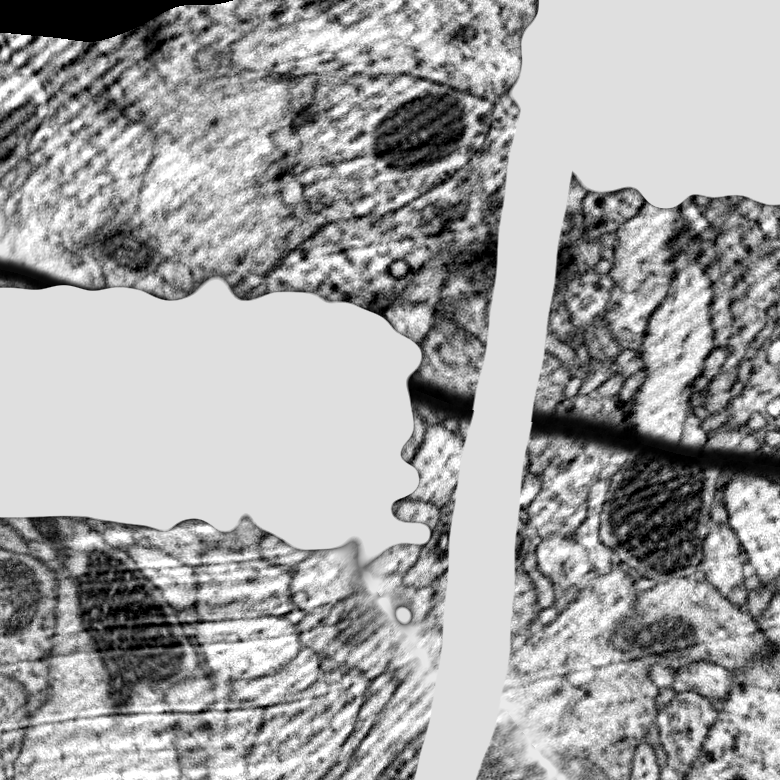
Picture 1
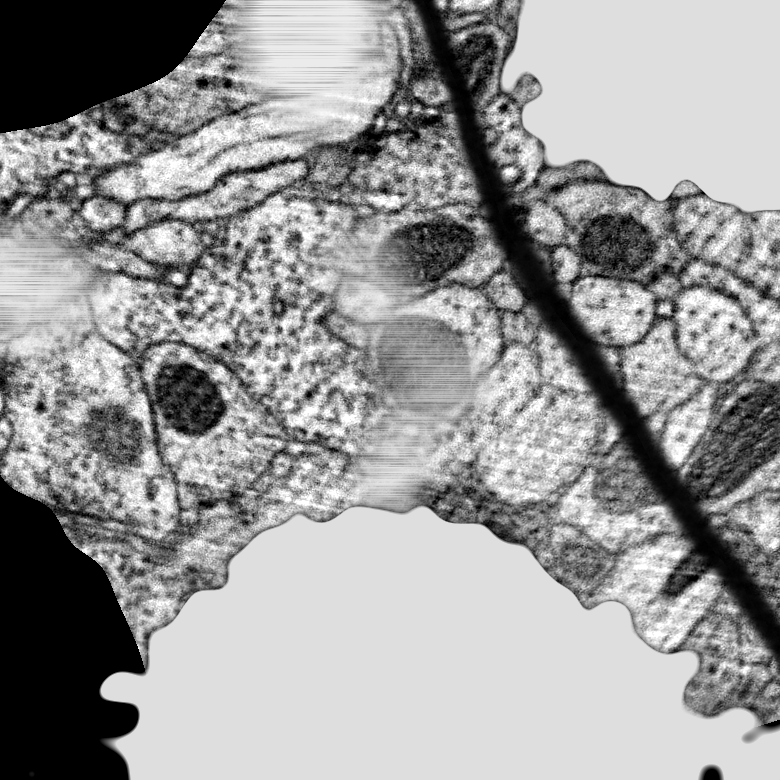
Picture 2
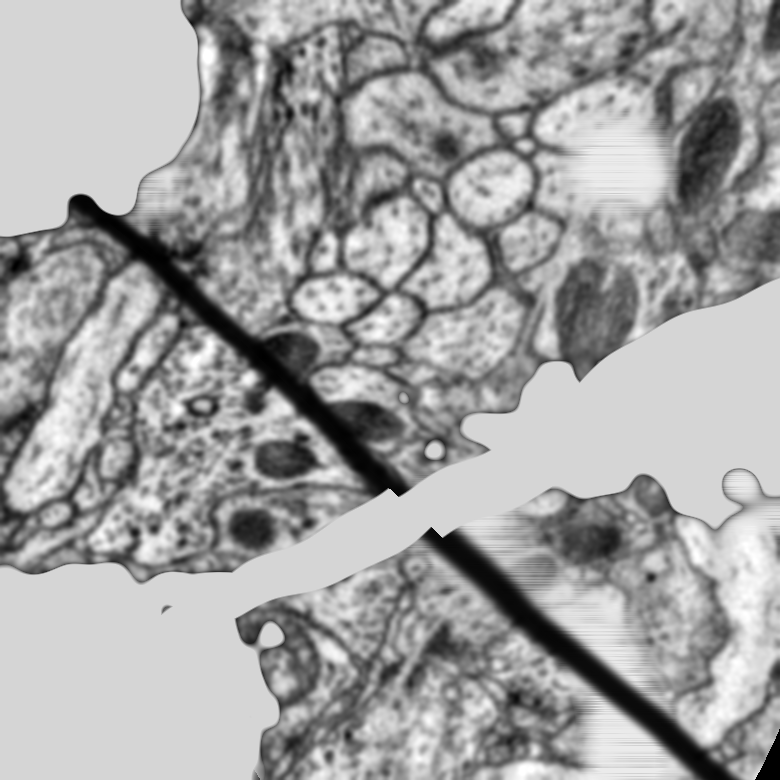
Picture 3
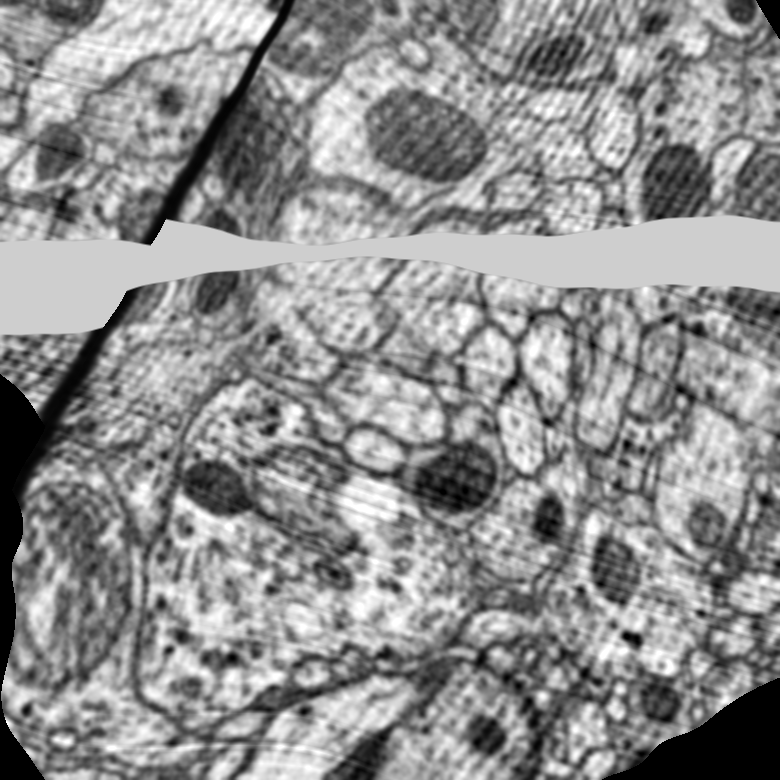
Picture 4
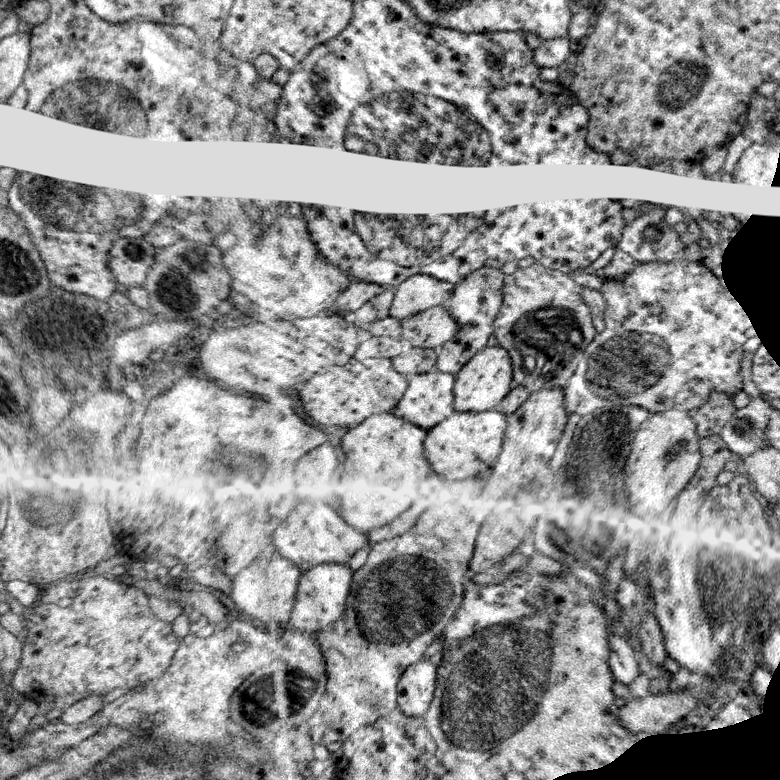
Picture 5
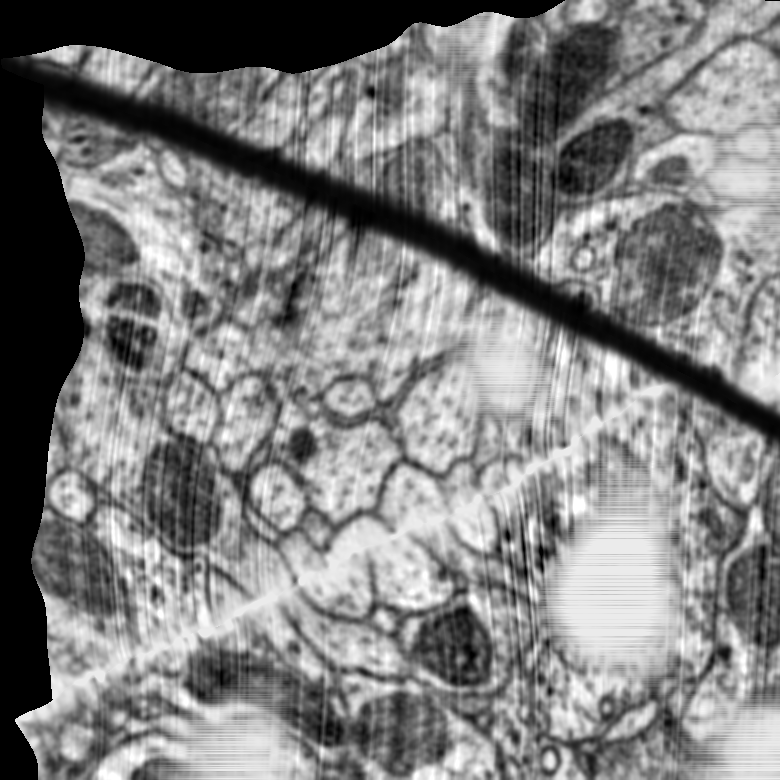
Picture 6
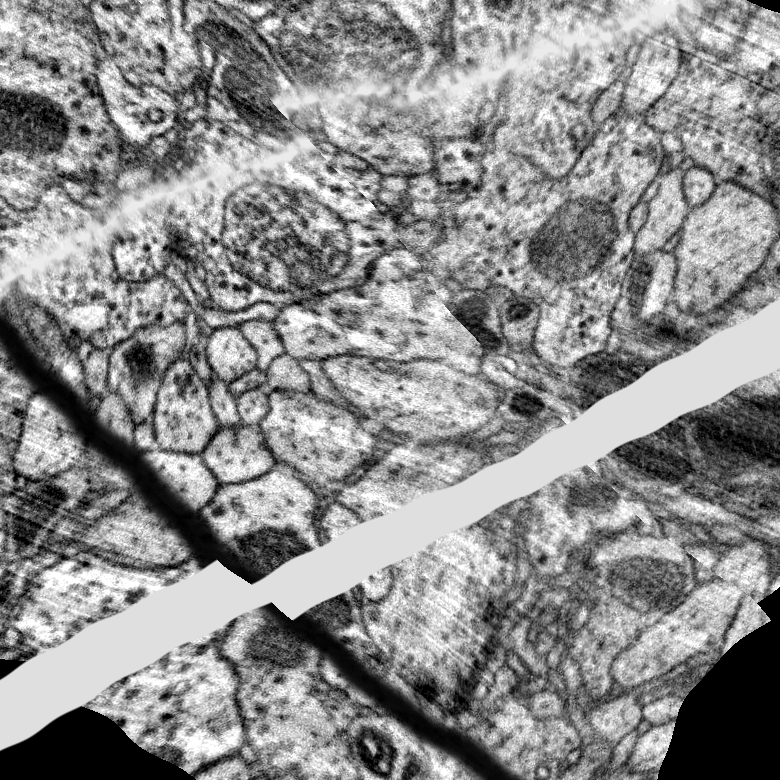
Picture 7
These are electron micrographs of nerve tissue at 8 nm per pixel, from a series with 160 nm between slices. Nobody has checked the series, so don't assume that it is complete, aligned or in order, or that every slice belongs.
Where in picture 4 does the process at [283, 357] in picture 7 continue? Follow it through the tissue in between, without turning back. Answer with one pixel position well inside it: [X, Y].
[398, 349]

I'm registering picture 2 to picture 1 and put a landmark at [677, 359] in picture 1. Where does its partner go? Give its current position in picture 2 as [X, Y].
[296, 126]

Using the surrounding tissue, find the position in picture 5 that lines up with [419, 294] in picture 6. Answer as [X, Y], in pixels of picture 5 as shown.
[235, 442]

